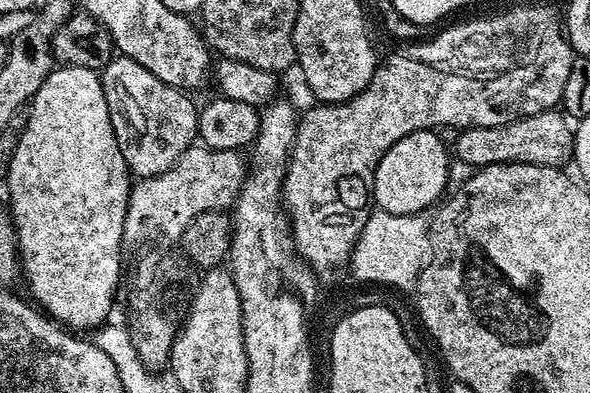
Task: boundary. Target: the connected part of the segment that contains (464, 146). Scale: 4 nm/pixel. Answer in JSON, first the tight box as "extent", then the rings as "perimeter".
{"extent":[454,111,574,170],"perimeter":[[[563,111],[539,112],[506,126],[474,126],[459,129],[454,156],[469,169],[479,170],[495,164],[537,164],[560,168],[574,156],[574,128]]]}

